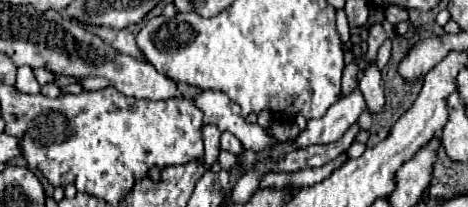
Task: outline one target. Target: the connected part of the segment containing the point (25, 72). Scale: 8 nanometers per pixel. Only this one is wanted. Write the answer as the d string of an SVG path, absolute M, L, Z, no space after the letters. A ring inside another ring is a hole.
M20 67L18 69L16 89L22 91L22 93L30 93L30 95L34 95L34 93L40 91L40 85L38 85L38 81L36 81L36 77L34 77L34 73L32 73L30 67Z

